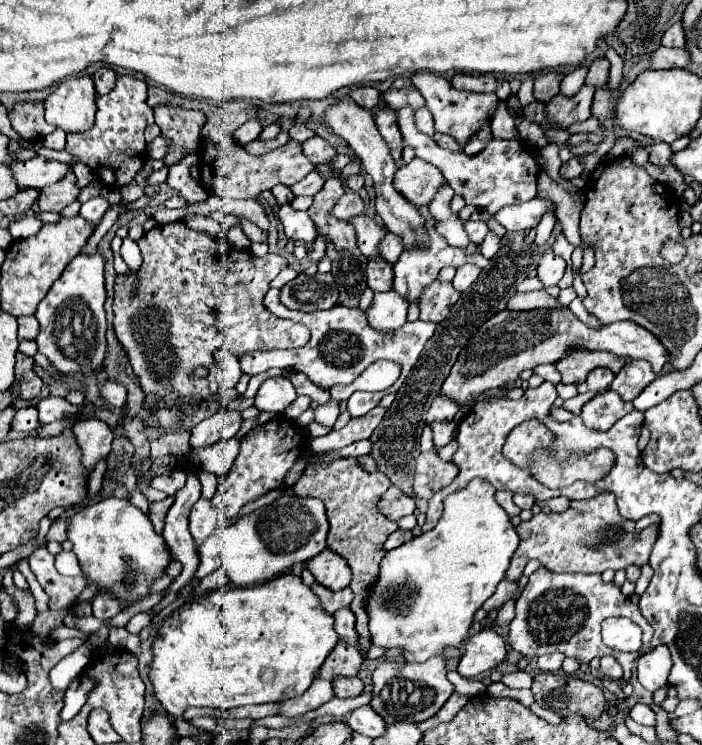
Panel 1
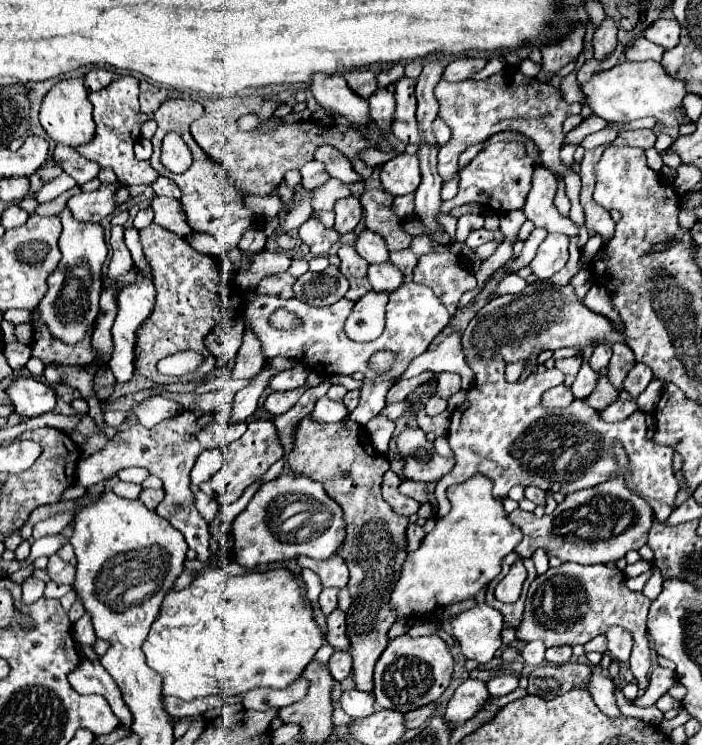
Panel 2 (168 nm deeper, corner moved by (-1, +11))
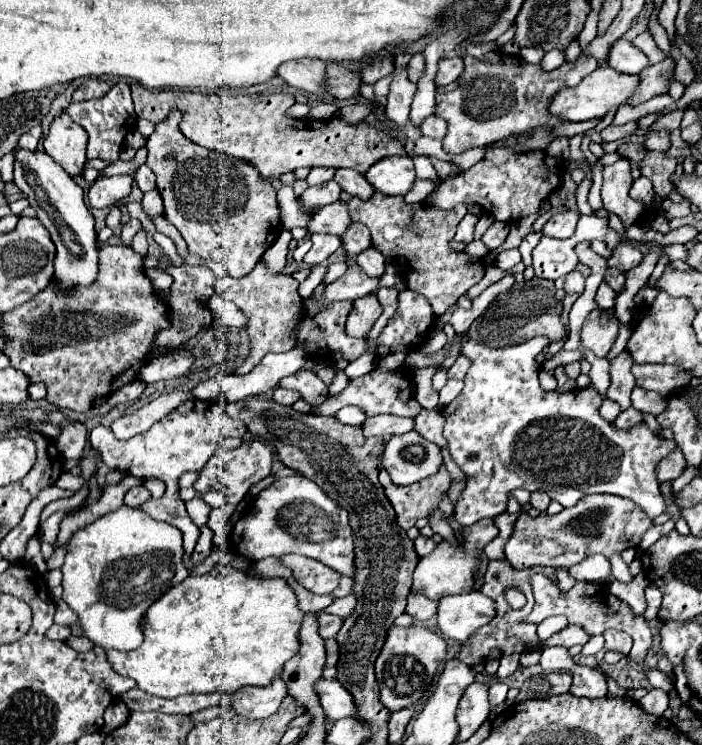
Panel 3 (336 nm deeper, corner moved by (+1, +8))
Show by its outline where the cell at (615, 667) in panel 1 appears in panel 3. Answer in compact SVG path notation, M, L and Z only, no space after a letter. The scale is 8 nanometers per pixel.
M608 629L608 631L604 631L604 639L606 639L606 649L614 649L614 651L620 651L624 655L630 653L630 647L632 647L630 635L624 635L622 631Z

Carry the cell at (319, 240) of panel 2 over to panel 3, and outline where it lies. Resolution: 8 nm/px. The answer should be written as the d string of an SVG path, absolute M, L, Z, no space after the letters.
M314 233L310 239L312 239L312 249L304 255L304 263L310 265L310 267L320 265L322 261L326 261L340 247L340 239L336 235Z

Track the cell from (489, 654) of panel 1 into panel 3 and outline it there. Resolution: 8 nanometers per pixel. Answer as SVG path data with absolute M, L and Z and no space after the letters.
M470 591L440 599L436 619L440 631L446 637L452 637L464 645L478 627L490 623L494 613L496 611L492 599L480 595L480 591Z

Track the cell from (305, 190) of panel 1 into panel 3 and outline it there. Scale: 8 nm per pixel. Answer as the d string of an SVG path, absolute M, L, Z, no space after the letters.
M314 167L312 171L310 171L310 175L308 175L308 185L322 185L322 183L326 183L326 181L330 181L332 177L334 177L334 169L328 169L328 167Z

